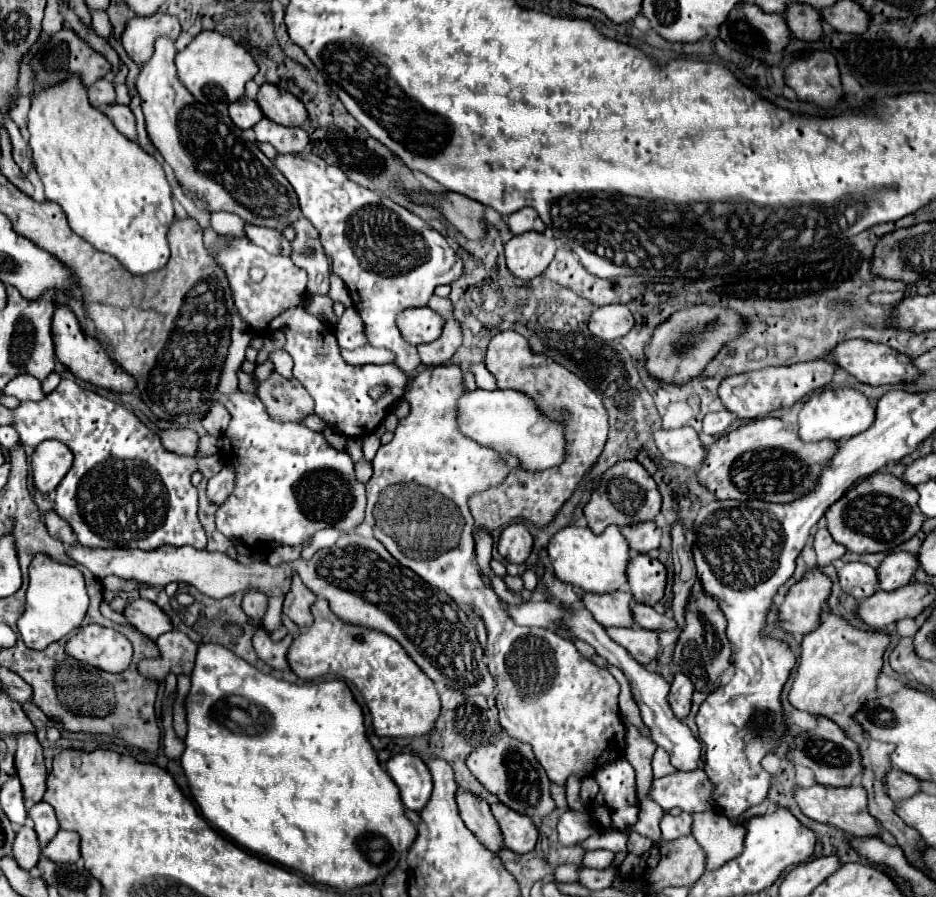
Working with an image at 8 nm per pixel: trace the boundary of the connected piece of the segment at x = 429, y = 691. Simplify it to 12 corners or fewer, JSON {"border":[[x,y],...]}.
{"border":[[319,598],[287,654],[299,678],[343,676],[377,736],[435,728],[435,684],[397,640]]}

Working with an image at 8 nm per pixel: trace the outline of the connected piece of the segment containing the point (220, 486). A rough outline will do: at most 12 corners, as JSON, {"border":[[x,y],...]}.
{"border":[[223,468],[209,480],[207,500],[223,504],[233,492],[235,474]]}

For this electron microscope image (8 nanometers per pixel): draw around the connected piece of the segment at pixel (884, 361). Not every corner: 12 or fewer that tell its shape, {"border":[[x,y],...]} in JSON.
{"border":[[839,342],[833,364],[859,382],[911,382],[919,370],[897,350]]}

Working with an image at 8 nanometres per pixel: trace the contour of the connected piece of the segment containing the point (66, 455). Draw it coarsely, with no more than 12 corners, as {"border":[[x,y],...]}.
{"border":[[59,440],[41,442],[31,456],[35,488],[53,492],[73,454]]}

